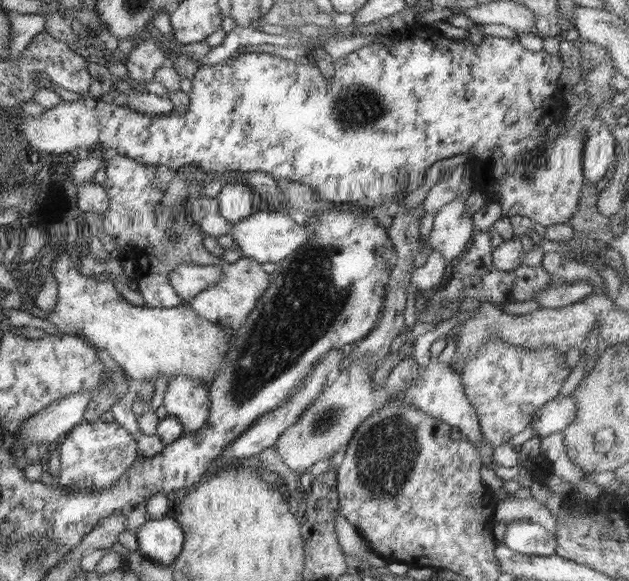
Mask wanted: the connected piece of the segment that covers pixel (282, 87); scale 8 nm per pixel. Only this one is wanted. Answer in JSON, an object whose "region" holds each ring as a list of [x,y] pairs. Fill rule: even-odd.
{"region":[[[407,23],[400,24],[399,29],[391,34],[391,37],[394,41],[391,46],[375,42],[359,48],[355,53],[334,60],[335,74],[331,79],[324,79],[315,63],[305,65],[293,61],[293,58],[285,59],[269,53],[240,51],[230,62],[201,65],[197,69],[191,79],[192,89],[188,93],[191,102],[189,109],[185,112],[174,109],[169,116],[152,117],[130,109],[119,102],[111,104],[100,98],[96,99],[84,95],[77,101],[62,100],[55,108],[46,109],[46,112],[38,118],[20,112],[18,114],[19,120],[21,120],[19,128],[23,130],[29,145],[40,154],[86,153],[91,149],[107,149],[111,153],[127,156],[143,165],[169,167],[175,172],[182,168],[199,168],[211,177],[218,177],[222,174],[235,176],[240,172],[261,171],[270,174],[275,181],[287,178],[291,182],[311,186],[316,190],[321,202],[353,204],[353,206],[365,208],[365,210],[380,207],[381,204],[398,203],[399,200],[404,200],[406,193],[413,192],[425,184],[426,170],[435,162],[461,155],[463,156],[463,164],[459,165],[459,170],[463,168],[465,176],[471,178],[477,191],[484,192],[485,195],[492,195],[494,201],[501,204],[502,217],[525,216],[533,224],[537,223],[550,230],[556,224],[569,224],[569,220],[575,216],[579,196],[586,182],[583,175],[583,146],[585,146],[584,126],[587,121],[577,121],[570,130],[557,137],[563,127],[558,127],[558,125],[567,118],[564,95],[559,94],[559,86],[557,85],[559,74],[563,70],[560,55],[551,54],[545,49],[531,52],[519,43],[517,35],[514,39],[489,35],[483,37],[479,44],[473,44],[470,40],[458,41],[446,38],[432,26],[416,26]],[[399,180],[405,180],[405,189],[399,185]]]}

